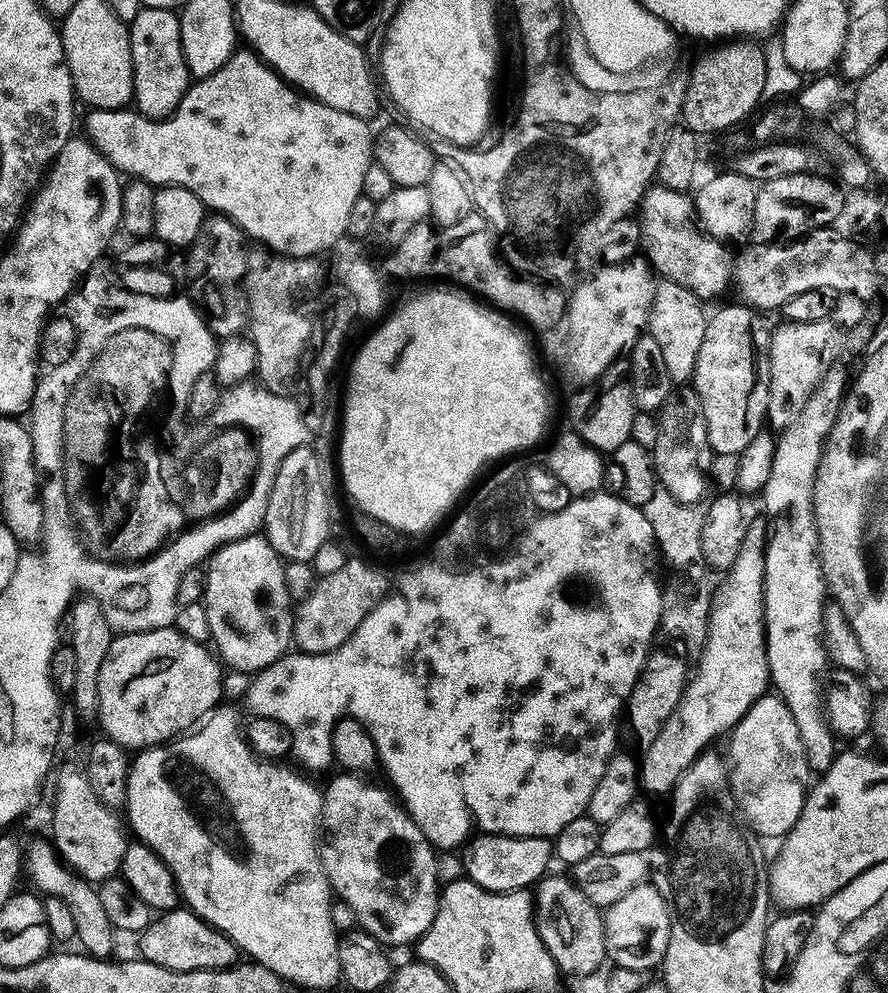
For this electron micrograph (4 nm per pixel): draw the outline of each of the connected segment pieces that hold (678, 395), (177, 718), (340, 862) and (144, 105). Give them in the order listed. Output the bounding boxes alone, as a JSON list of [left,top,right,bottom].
[[654,386,714,505],[98,627,226,750],[320,774,442,950],[130,7,194,122]]

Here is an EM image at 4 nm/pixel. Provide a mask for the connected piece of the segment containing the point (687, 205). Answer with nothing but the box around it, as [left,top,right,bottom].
[640,185,736,302]

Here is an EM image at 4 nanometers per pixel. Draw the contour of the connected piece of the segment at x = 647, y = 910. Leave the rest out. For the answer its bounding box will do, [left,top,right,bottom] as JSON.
[603,882,674,973]

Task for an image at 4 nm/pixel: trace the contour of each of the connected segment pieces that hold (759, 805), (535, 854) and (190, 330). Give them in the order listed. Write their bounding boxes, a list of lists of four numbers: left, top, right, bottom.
[[730,694,810,841],[463,834,554,892],[136,296,218,392]]

